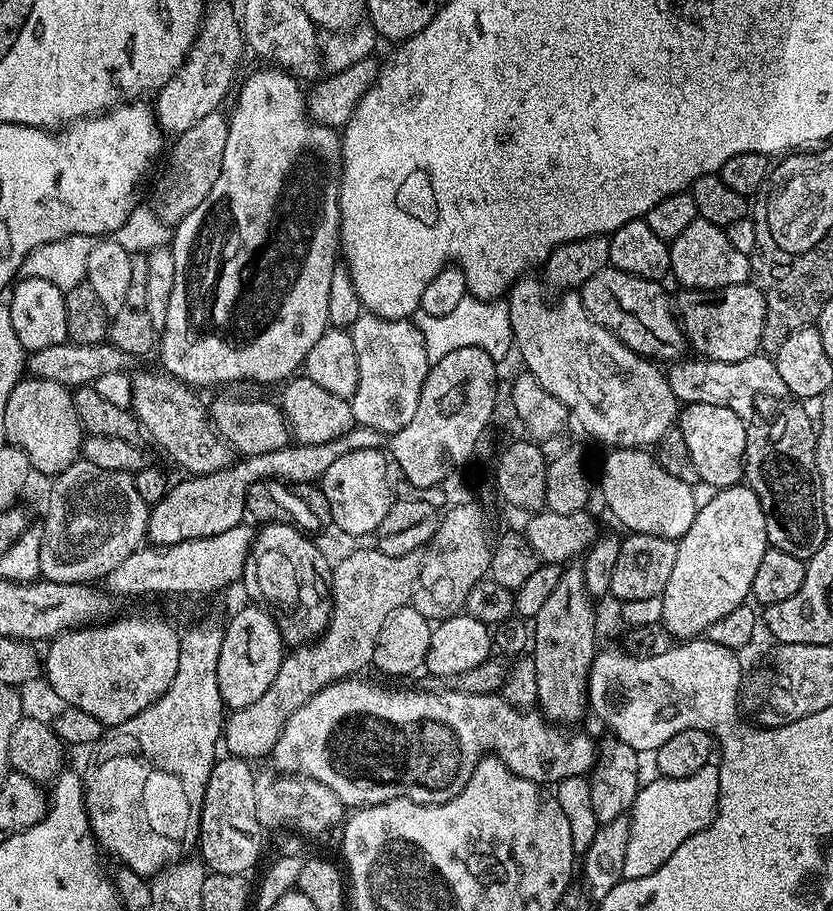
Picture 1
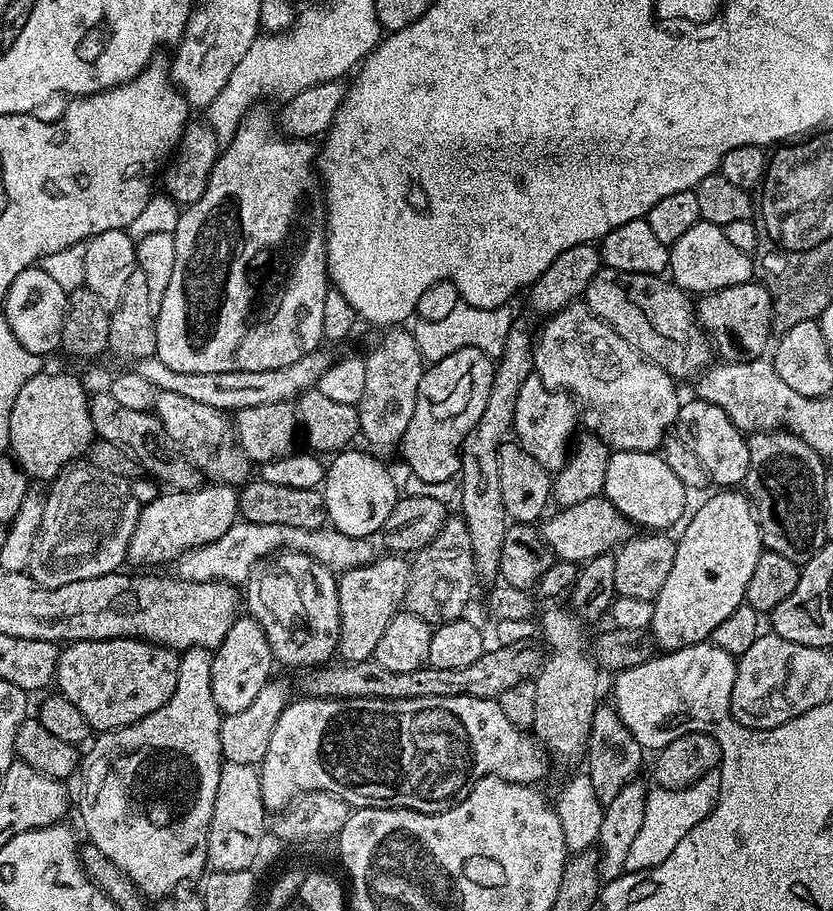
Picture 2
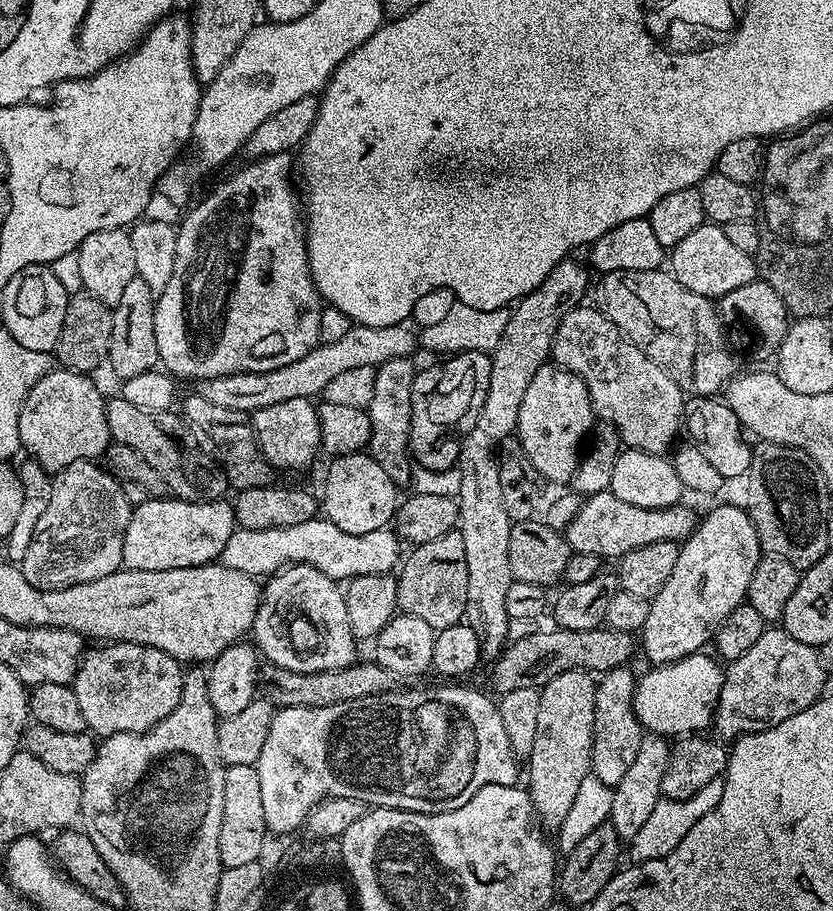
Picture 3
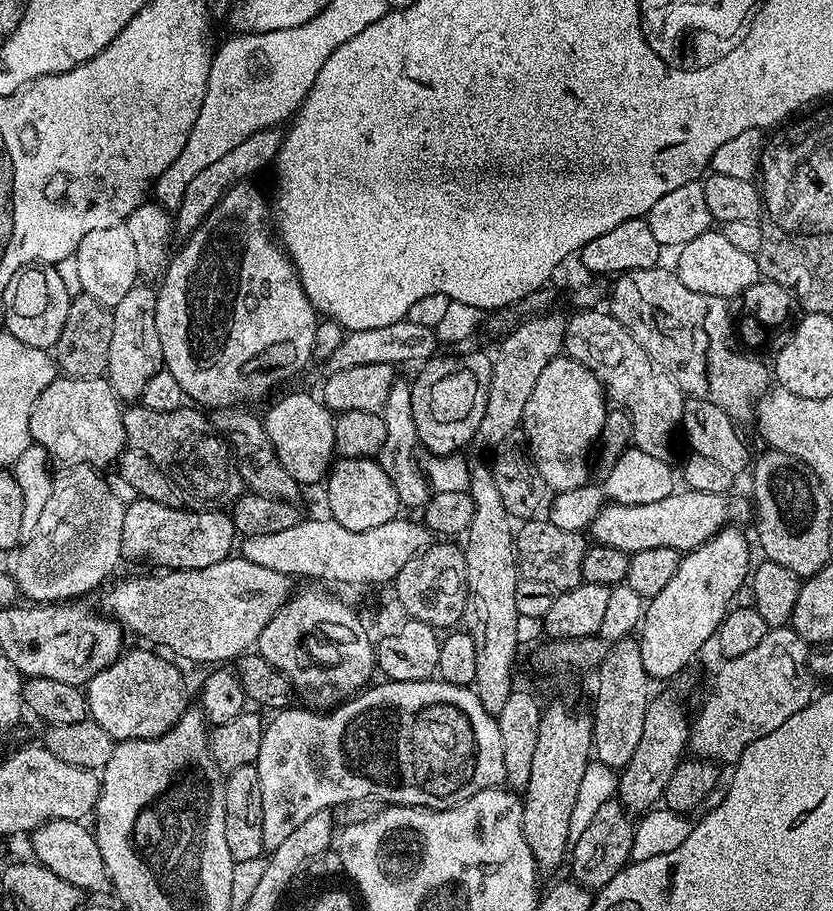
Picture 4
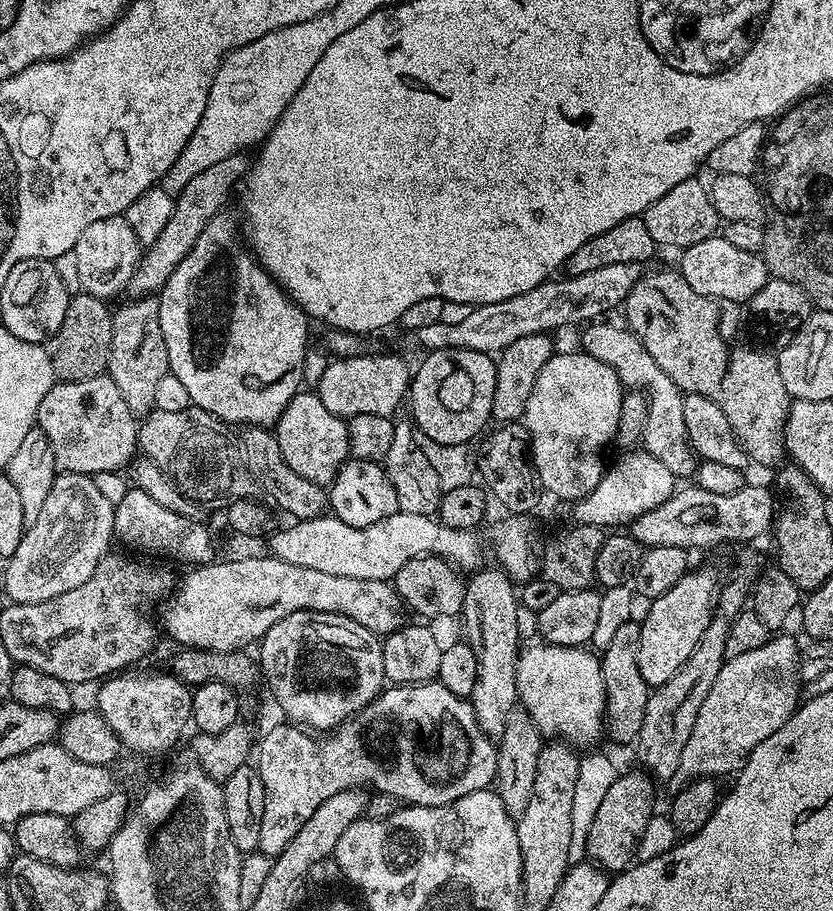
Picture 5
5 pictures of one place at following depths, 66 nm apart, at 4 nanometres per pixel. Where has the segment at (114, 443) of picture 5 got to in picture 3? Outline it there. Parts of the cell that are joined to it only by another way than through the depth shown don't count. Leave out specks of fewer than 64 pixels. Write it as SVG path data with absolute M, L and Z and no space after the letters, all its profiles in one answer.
M57 367L35 382L26 394L18 418L20 447L49 472L60 472L70 462L95 461L103 457L113 443L110 426L106 422L106 396L100 393L91 375L69 372Z

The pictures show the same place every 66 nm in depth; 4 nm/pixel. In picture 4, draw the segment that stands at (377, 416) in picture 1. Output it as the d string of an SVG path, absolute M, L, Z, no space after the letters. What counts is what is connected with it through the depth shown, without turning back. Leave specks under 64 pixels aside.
M400 378L393 379L390 394L386 394L382 415L386 422L386 442L382 442L382 450L378 457L382 470L386 470L390 482L394 482L394 490L398 490L398 498L405 509L423 509L428 503L430 489L421 461L419 459L416 461L418 441L412 413L412 385L407 379L405 381Z

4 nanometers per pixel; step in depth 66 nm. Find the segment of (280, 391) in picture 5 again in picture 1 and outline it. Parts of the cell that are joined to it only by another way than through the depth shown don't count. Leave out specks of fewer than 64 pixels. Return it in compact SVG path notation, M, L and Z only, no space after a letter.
M278 66L272 68L260 68L253 76L248 77L244 85L243 82L239 85L240 94L236 98L236 109L227 117L228 133L226 134L226 148L223 151L222 168L218 173L218 180L214 182L214 186L210 189L210 194L190 214L186 214L184 218L175 225L172 233L172 243L170 245L174 254L174 291L170 293L170 306L167 310L166 322L158 336L158 357L162 363L163 371L169 376L175 376L182 383L195 386L197 389L208 388L211 384L232 384L235 380L257 380L260 384L276 384L287 381L293 374L301 371L306 354L310 354L310 350L314 350L314 342L318 342L318 338L322 338L322 334L327 332L330 325L328 323L328 311L326 306L330 303L330 277L333 276L334 270L338 263L338 253L340 247L340 178L342 175L342 157L340 155L340 137L341 133L335 128L327 128L326 125L318 123L312 119L306 111L306 92L302 87L301 81L297 79L291 71L283 70Z

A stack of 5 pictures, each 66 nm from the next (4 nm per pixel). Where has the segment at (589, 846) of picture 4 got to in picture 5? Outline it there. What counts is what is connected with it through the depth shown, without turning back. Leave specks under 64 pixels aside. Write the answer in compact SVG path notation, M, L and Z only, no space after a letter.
M647 771L628 772L617 775L614 786L606 790L594 822L590 822L590 834L586 838L586 856L591 863L609 874L619 874L632 867L637 859L639 842L646 831L647 823L654 815L652 809L653 777Z

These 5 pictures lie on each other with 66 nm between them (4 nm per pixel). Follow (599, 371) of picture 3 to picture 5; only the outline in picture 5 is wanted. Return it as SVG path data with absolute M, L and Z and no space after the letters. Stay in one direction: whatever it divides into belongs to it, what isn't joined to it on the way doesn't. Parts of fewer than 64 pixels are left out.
M592 322L583 329L583 351L589 352L594 358L609 364L616 371L621 384L625 386L643 386L648 397L648 413L646 414L646 430L642 441L643 451L658 458L668 470L672 471L676 478L688 476L695 477L698 457L692 451L686 434L686 418L682 414L682 402L685 393L680 387L664 373L650 358L646 346L627 327L619 328L616 324L600 324L604 322Z

